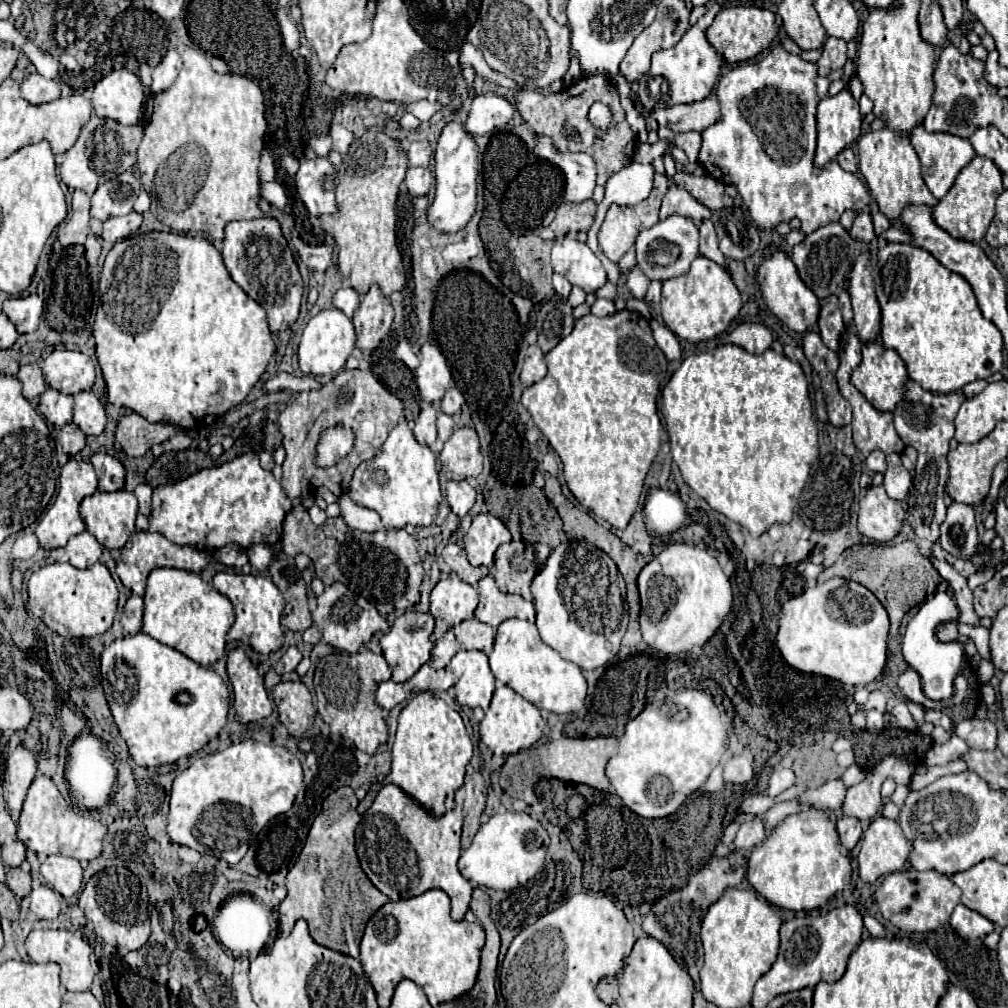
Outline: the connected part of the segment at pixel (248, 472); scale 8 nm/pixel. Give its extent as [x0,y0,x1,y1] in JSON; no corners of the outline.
[150,452,292,550]

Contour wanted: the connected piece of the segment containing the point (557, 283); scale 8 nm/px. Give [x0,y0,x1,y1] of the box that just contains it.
[552,274,572,298]

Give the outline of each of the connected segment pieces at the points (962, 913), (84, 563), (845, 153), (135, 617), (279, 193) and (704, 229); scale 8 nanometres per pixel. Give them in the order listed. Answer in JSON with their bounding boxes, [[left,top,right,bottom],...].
[[950,904,994,938],[66,532,102,568],[836,148,858,172],[122,594,144,634],[260,180,286,208],[700,220,726,266]]

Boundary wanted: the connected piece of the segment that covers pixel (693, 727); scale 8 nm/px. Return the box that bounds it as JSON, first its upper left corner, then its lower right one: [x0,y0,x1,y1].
[606,690,726,818]

